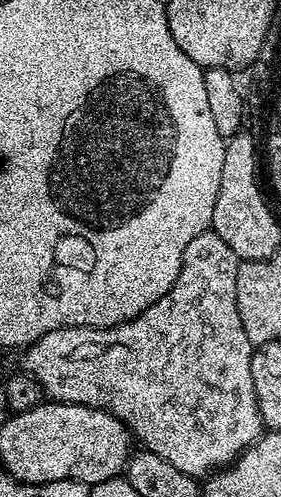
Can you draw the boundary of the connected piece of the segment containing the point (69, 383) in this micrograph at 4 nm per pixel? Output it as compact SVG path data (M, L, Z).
M206 232L195 236L195 240L184 243L183 264L175 284L168 294L164 294L151 308L139 312L131 320L118 326L65 326L61 330L47 332L47 336L37 338L35 344L24 347L20 369L37 381L42 391L52 401L70 402L80 406L90 406L106 410L114 414L121 423L128 428L134 439L141 441L144 449L155 452L155 456L163 456L163 460L175 464L179 472L187 472L192 478L200 479L224 467L232 466L239 454L242 454L251 443L256 442L263 433L259 404L255 396L255 383L251 380L251 356L255 349L252 340L243 328L243 320L239 320L239 304L237 303L237 267L239 259L237 253L217 234Z

